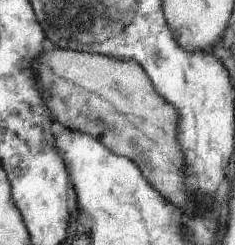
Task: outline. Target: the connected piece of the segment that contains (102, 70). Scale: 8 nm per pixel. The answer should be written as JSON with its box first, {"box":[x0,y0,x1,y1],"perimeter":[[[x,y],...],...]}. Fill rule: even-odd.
{"box":[39,49,195,209],"perimeter":[[[53,49],[53,53],[43,53],[43,61],[39,61],[39,77],[43,77],[43,89],[47,89],[47,105],[51,105],[51,113],[55,113],[57,123],[67,129],[79,129],[83,133],[99,137],[99,141],[103,141],[103,145],[107,145],[111,153],[131,157],[131,161],[135,161],[139,169],[147,173],[147,181],[151,181],[151,185],[155,185],[155,189],[159,189],[163,197],[167,197],[179,209],[195,209],[195,195],[191,203],[191,195],[185,187],[185,157],[175,137],[179,123],[177,111],[157,95],[139,63],[99,53]]]}

